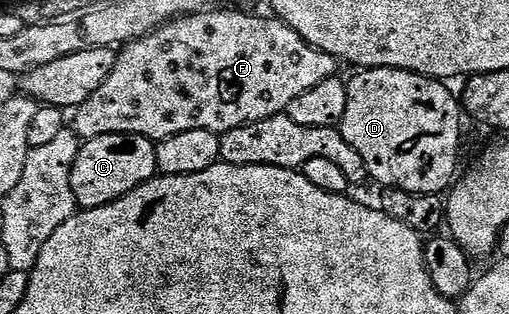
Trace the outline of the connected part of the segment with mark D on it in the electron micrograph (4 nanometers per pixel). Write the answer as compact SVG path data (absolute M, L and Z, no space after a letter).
M387 66L362 68L354 72L351 78L348 78L346 82L348 108L344 108L344 116L340 123L340 129L344 140L348 140L348 144L352 144L352 148L356 148L356 152L360 152L360 156L364 156L364 164L368 168L370 177L375 183L379 182L379 187L391 190L403 190L404 192L416 192L417 194L445 195L454 186L456 175L459 173L458 153L462 150L462 118L464 119L464 111L456 94L453 94L446 86L449 85L445 81L436 78L425 78L423 74L415 74L412 70L393 70Z

